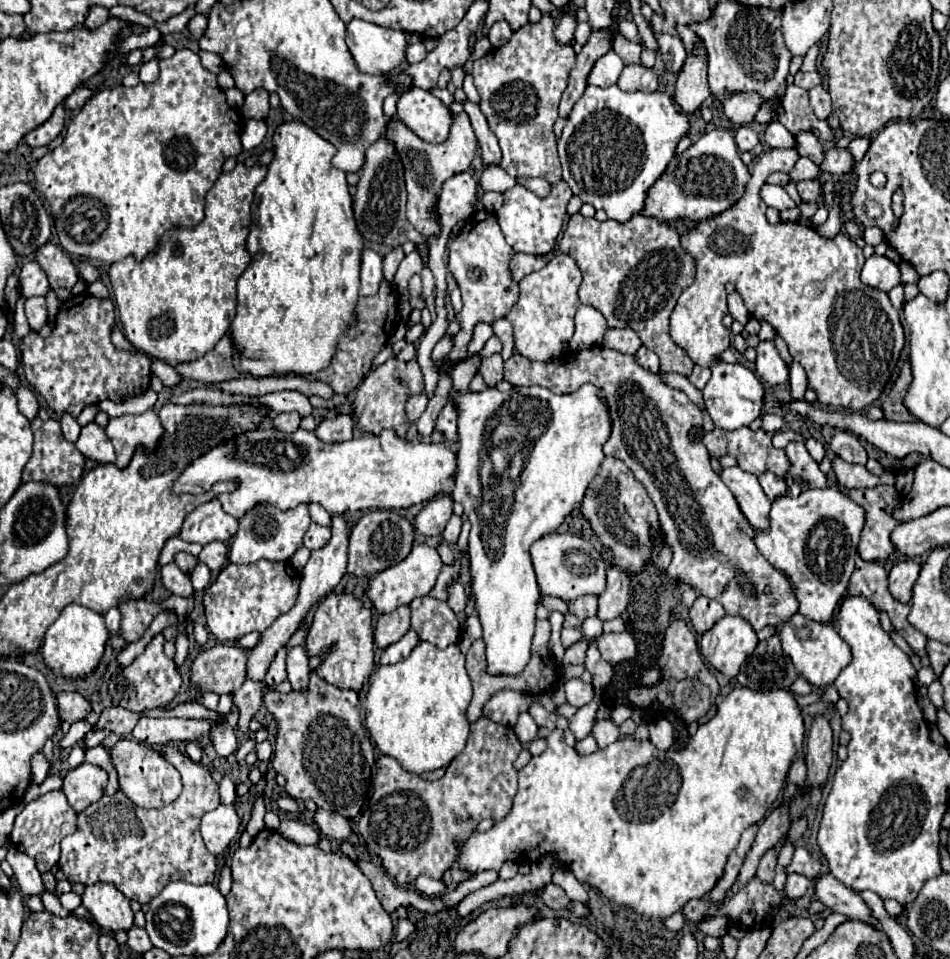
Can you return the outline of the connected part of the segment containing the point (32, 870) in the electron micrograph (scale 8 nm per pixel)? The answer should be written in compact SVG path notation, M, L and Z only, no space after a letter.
M10 849L8 851L8 863L14 869L14 877L18 881L18 887L24 895L42 895L44 891L44 883L40 877L40 871L36 869L36 863L32 857L28 857L26 853L20 853L18 849Z

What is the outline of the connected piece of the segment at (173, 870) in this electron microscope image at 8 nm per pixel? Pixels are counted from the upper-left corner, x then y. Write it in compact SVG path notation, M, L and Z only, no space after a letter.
M164 745L160 751L168 757L168 761L180 771L182 775L182 795L162 807L162 809L140 809L136 807L122 791L118 791L114 797L104 795L100 801L88 805L84 811L78 813L78 829L62 839L62 855L60 855L60 869L68 877L70 883L84 883L94 885L96 881L108 881L114 883L128 899L134 899L138 903L150 903L164 885L170 881L188 881L194 885L212 883L216 875L216 857L204 847L204 841L200 837L200 819L204 813L216 809L220 805L218 797L218 783L210 777L208 769L200 763L194 763L190 757L182 755L178 749Z

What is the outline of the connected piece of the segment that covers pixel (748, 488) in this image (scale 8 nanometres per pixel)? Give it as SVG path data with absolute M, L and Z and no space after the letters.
M738 465L724 469L720 477L736 497L746 519L756 529L768 529L768 509L772 509L772 499L766 497L758 479L752 473L744 473Z

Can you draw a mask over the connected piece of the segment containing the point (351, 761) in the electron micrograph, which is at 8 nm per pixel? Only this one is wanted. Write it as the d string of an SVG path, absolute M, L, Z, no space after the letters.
M312 673L306 693L272 691L266 693L264 705L278 721L272 767L286 777L284 791L292 799L312 799L346 819L358 817L374 765L374 747L362 723L358 693L336 689Z

